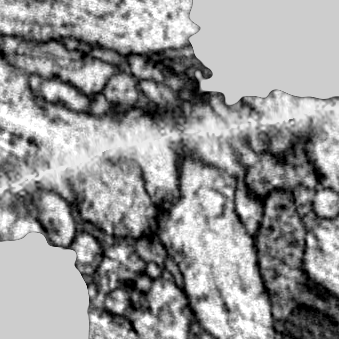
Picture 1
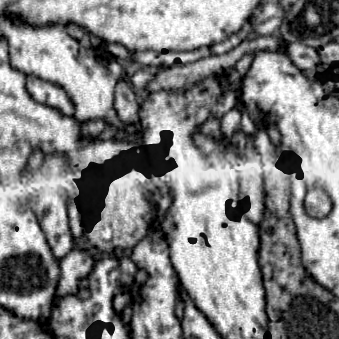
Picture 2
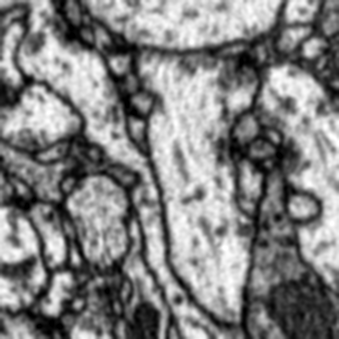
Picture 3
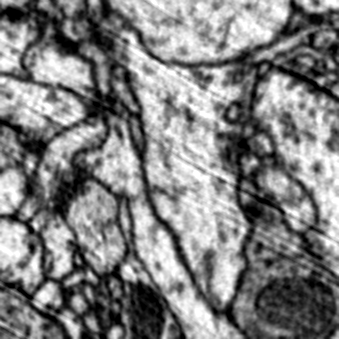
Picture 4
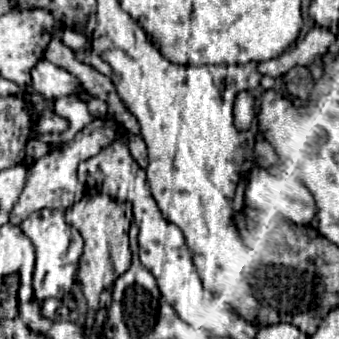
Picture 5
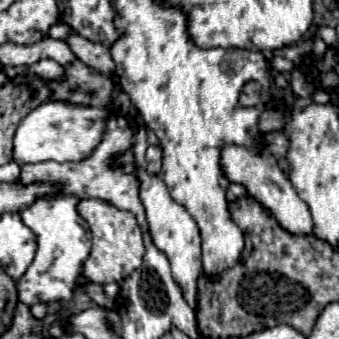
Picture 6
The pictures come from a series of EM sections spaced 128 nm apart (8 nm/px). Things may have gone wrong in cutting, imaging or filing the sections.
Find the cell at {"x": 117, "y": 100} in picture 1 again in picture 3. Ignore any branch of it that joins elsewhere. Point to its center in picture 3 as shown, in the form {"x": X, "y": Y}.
{"x": 137, "y": 126}

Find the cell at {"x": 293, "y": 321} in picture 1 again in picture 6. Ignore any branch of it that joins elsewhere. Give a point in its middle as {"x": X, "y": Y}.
{"x": 285, "y": 279}

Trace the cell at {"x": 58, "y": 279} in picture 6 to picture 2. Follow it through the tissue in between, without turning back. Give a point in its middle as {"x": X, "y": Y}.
{"x": 50, "y": 210}

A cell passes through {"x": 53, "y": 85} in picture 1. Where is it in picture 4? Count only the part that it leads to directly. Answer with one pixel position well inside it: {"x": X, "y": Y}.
{"x": 39, "y": 111}

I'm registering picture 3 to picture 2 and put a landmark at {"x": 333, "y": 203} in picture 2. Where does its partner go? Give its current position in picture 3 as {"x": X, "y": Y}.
{"x": 328, "y": 205}

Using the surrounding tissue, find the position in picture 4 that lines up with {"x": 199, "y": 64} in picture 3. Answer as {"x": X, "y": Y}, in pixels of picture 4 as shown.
{"x": 193, "y": 74}

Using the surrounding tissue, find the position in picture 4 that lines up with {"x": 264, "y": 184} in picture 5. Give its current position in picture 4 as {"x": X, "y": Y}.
{"x": 264, "y": 178}

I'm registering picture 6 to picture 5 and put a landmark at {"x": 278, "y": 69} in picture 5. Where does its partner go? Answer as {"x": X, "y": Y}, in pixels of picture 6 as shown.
{"x": 282, "y": 57}

